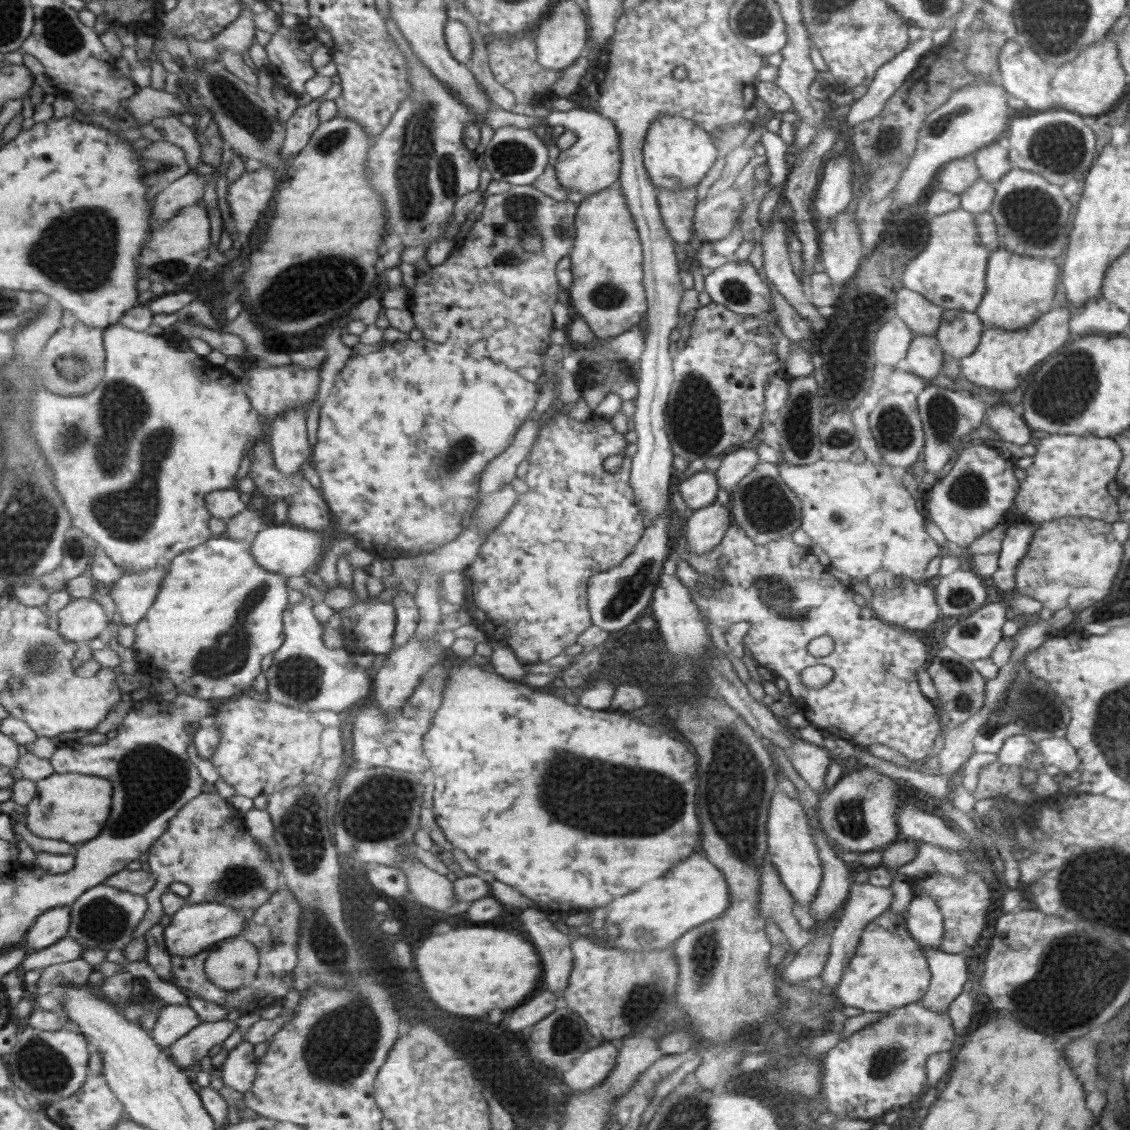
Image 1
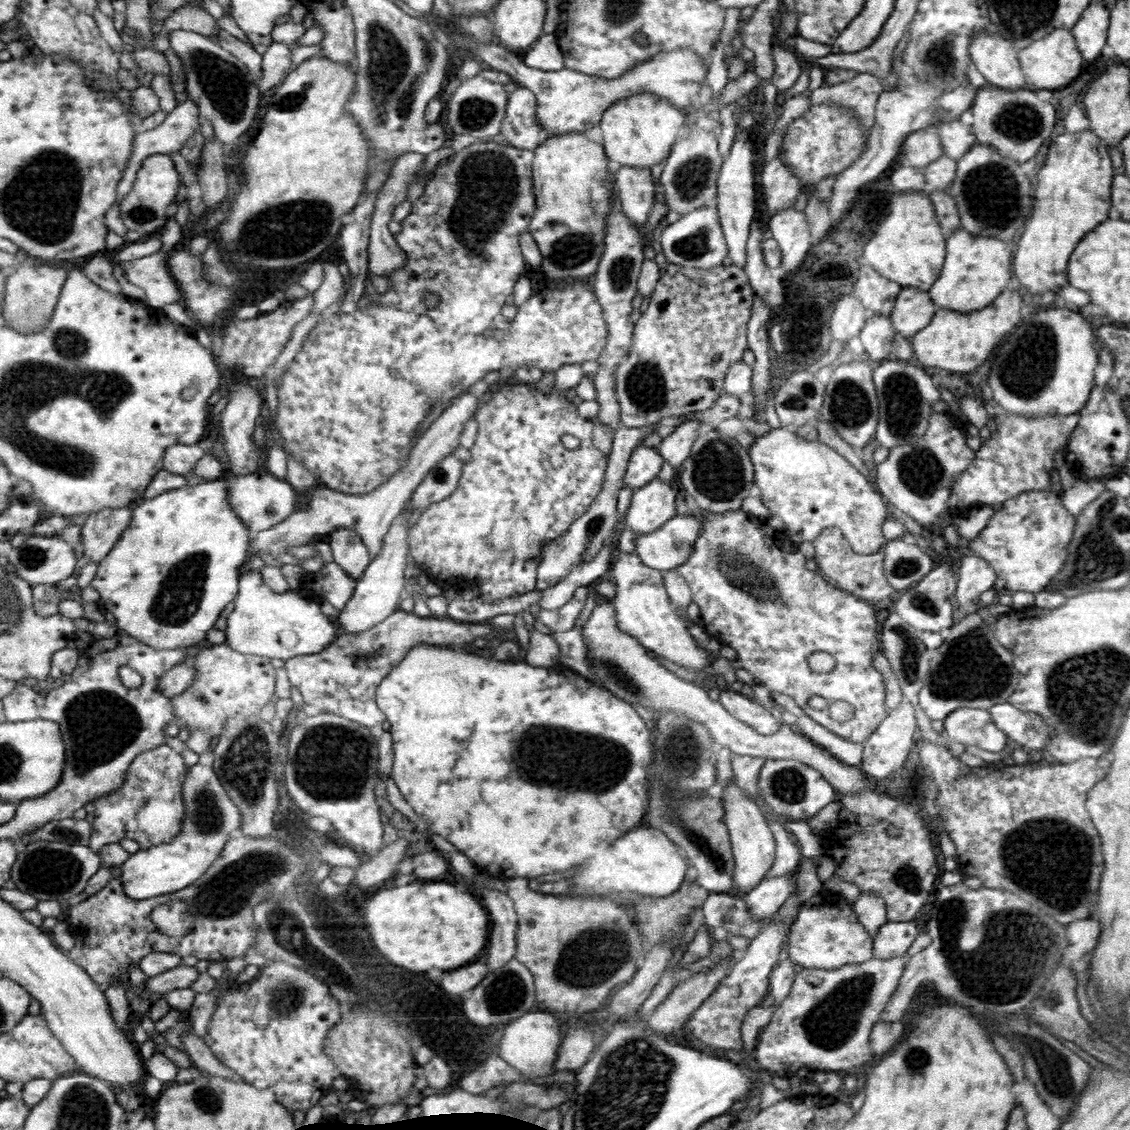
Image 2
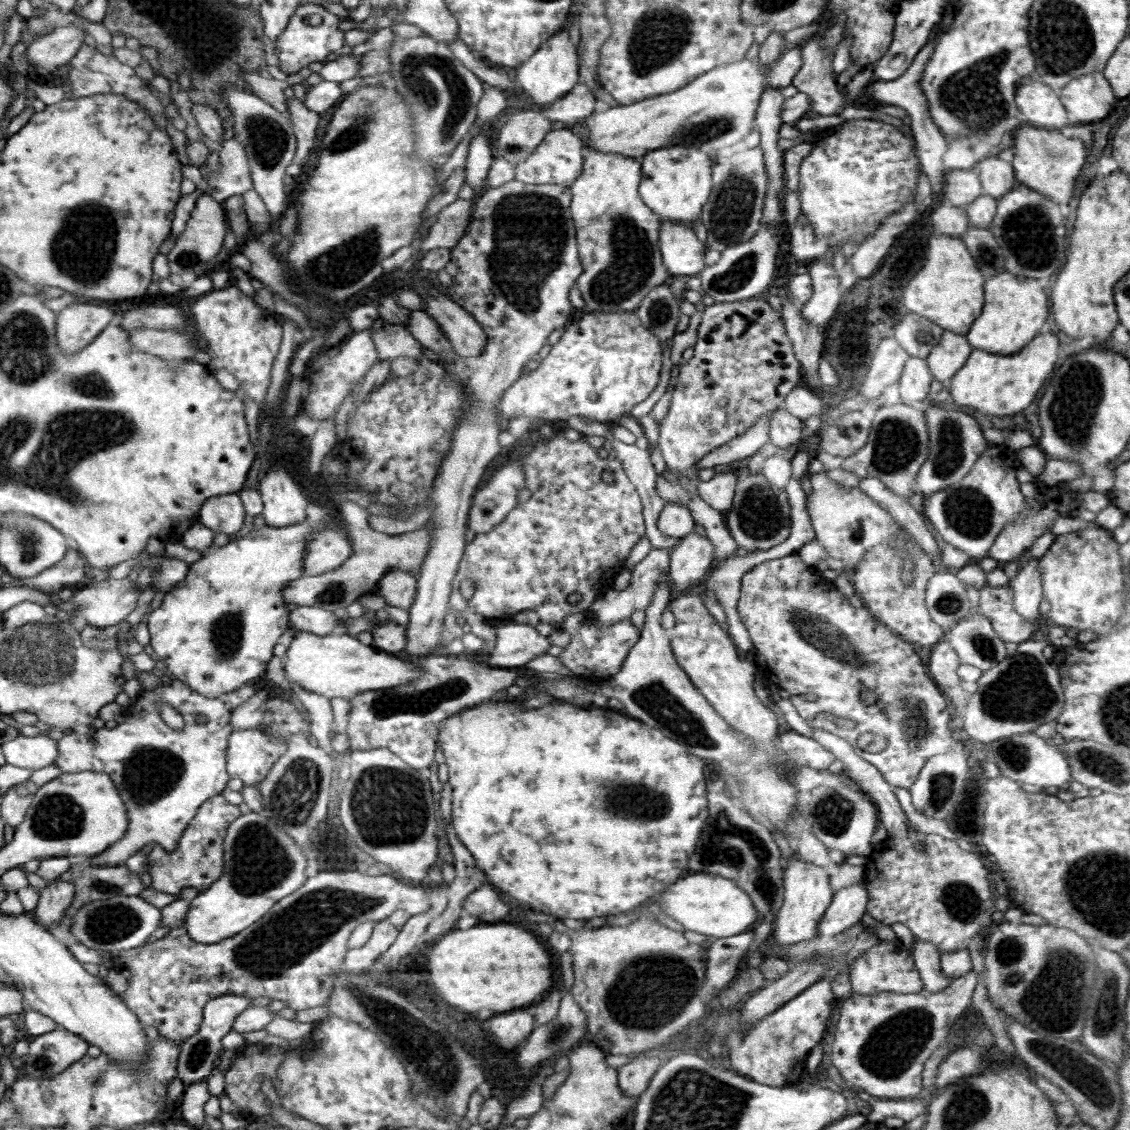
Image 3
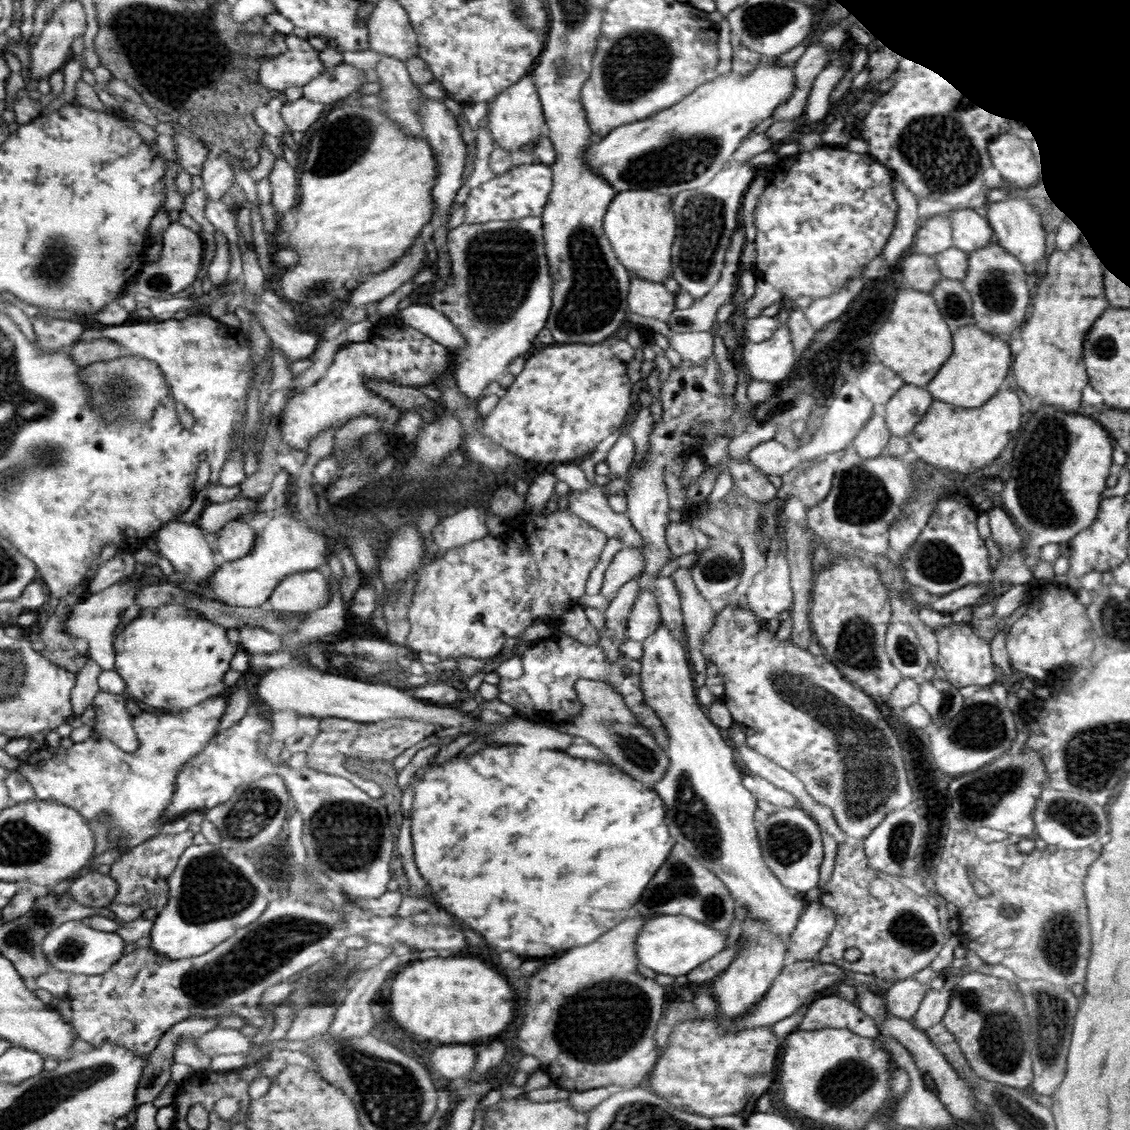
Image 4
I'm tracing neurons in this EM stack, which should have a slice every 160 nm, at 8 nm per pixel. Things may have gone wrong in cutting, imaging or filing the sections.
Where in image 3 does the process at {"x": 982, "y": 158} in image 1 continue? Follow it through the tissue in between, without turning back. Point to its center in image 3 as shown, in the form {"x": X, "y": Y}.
{"x": 997, "y": 177}

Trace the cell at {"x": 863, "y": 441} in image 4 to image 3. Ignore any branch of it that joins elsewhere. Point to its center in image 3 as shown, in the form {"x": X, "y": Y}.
{"x": 915, "y": 382}

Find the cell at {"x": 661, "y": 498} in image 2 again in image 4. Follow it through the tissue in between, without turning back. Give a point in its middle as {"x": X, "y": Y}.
{"x": 644, "y": 620}

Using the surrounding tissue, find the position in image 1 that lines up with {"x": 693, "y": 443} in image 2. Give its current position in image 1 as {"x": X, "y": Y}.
{"x": 738, "y": 480}

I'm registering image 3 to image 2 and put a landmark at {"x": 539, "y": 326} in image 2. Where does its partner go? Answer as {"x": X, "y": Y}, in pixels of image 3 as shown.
{"x": 581, "y": 366}

